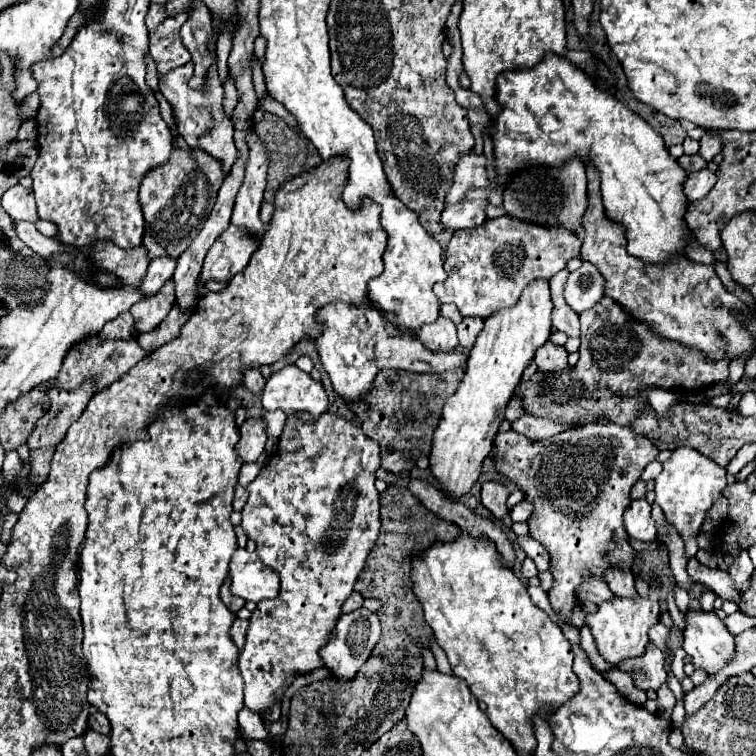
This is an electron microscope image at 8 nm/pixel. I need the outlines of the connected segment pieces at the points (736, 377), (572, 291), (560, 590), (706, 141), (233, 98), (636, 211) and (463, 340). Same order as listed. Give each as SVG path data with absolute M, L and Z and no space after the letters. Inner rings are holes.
M740 357L734 359L730 362L729 365L729 380L730 384L737 383L743 376L745 367L745 359Z
M583 260L581 268L569 274L565 286L565 300L577 314L581 314L583 310L589 310L603 298L603 286L605 278L597 270L597 266Z
M595 422L585 424L575 430L561 432L553 438L533 442L523 434L517 434L513 430L499 432L493 442L493 462L499 474L503 474L509 482L513 482L523 494L525 500L533 502L533 514L529 516L529 534L543 542L545 548L551 554L551 574L553 574L553 586L547 592L551 608L555 614L565 622L571 622L571 614L577 600L577 588L583 584L585 578L605 578L605 572L609 568L621 568L629 570L635 560L635 548L629 542L629 534L623 528L623 512L631 504L631 488L641 478L643 468L653 462L659 454L659 448L649 442L649 438L641 438L639 434L633 434L625 426ZM539 456L539 464L533 464L533 460Z
M705 134L701 140L699 140L701 148L699 148L699 156L705 160L705 162L711 162L715 154L721 152L721 140L715 136L715 134Z
M229 78L229 82L223 86L225 88L225 110L227 110L227 114L231 116L231 112L233 112L233 108L235 108L235 104L237 104L237 90L235 90L235 86L233 86L233 80Z
M547 54L547 58L543 58L543 62L539 62L537 66L533 66L533 68L529 68L529 70L503 72L501 78L497 78L497 100L499 100L499 104L503 106L503 110L501 110L501 114L497 116L497 120L493 122L491 134L493 134L495 158L497 158L495 166L497 166L497 172L499 172L499 184L501 184L501 186L507 182L507 178L509 178L513 172L517 172L517 170L521 170L521 168L525 168L525 166L537 166L537 164L539 164L539 166L559 166L559 164L563 164L565 160L569 160L571 156L575 156L575 154L577 154L579 158L583 158L583 160L589 160L589 158L591 158L591 160L595 162L599 174L601 174L601 196L603 196L605 212L609 214L609 218L617 220L617 222L623 222L623 226L627 228L627 252L633 254L633 256L637 256L637 258L641 258L643 262L649 262L649 264L653 264L653 262L667 262L673 254L683 254L683 252L685 252L685 244L687 244L685 230L687 230L687 226L685 226L683 214L685 214L685 210L687 210L689 200L687 200L685 194L683 194L683 182L687 180L687 176L685 176L683 168L677 164L677 160L673 160L673 158L669 156L669 152L667 152L667 148L665 148L665 144L663 144L663 138L661 138L641 116L637 116L637 114L631 112L627 106L623 106L613 94L597 90L595 84L593 84L593 80L591 80L581 68L577 68L577 66L571 64L567 58L557 56L557 54Z
M463 318L463 322L457 326L459 332L459 346L463 352L469 352L477 340L477 334L483 330L481 318Z

